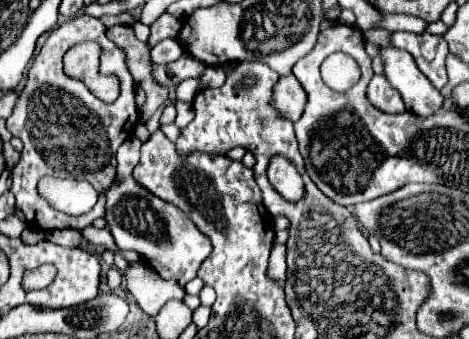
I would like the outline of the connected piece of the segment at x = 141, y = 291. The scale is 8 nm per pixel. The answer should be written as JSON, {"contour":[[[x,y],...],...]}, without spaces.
{"contour":[[[132,264],[126,272],[126,278],[130,294],[148,316],[156,316],[168,300],[182,300],[186,296],[184,288],[178,282],[160,278],[146,264]]]}

